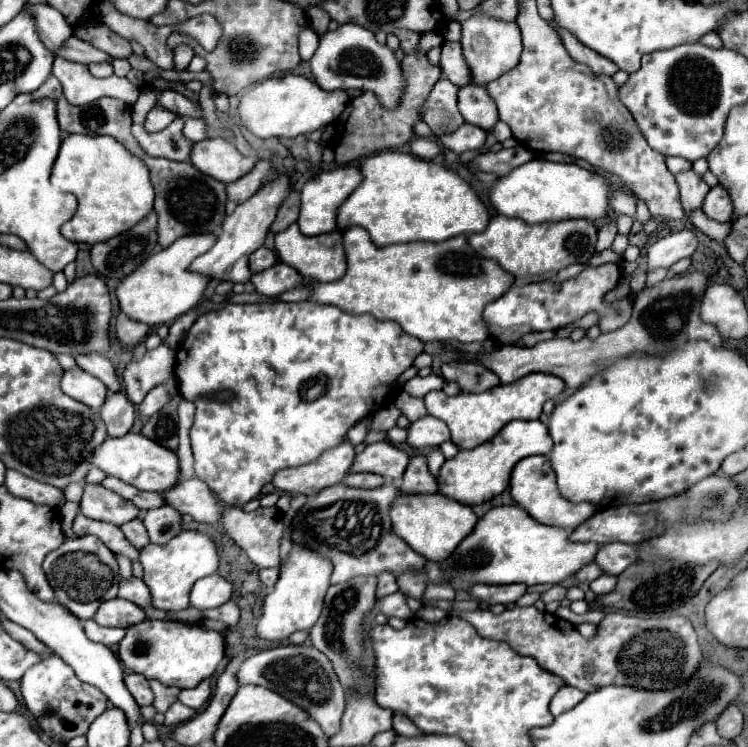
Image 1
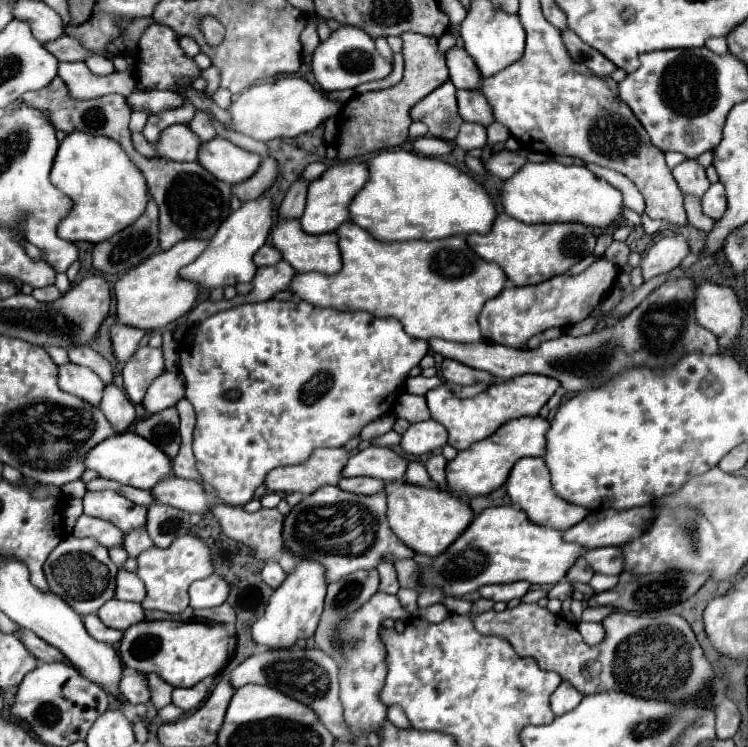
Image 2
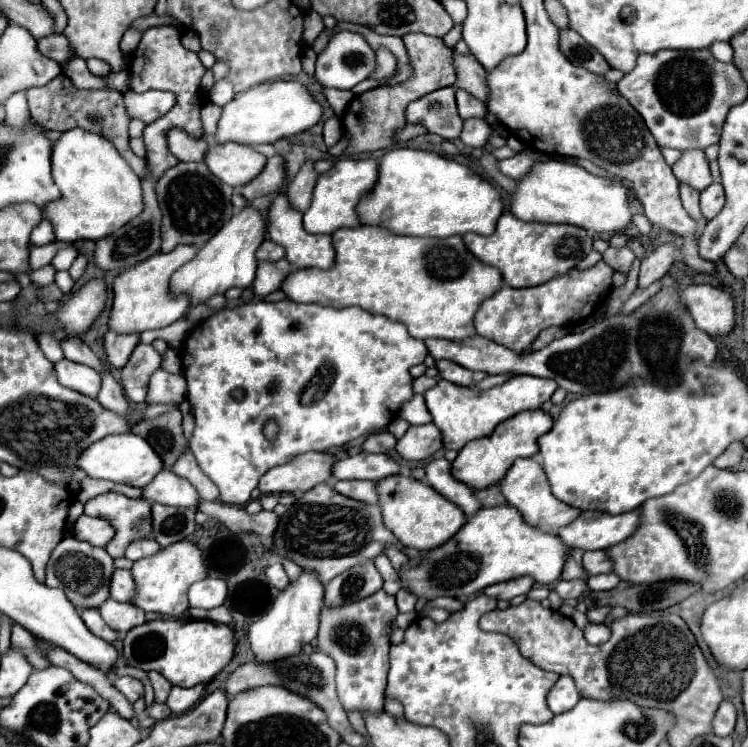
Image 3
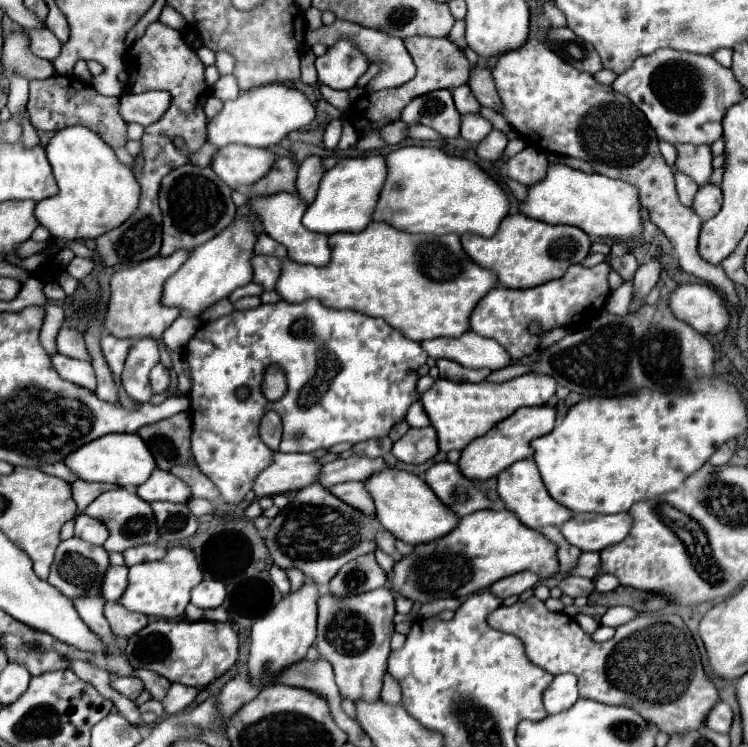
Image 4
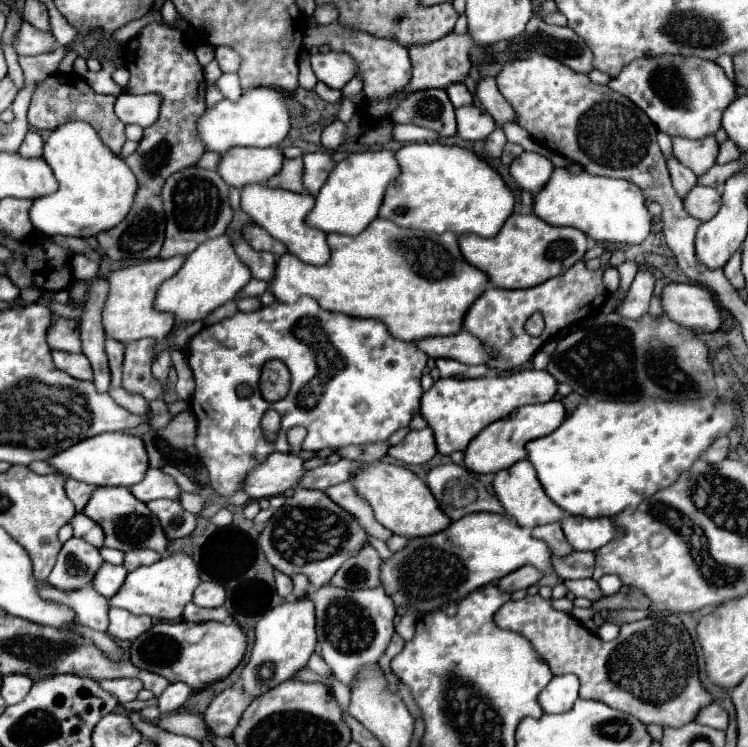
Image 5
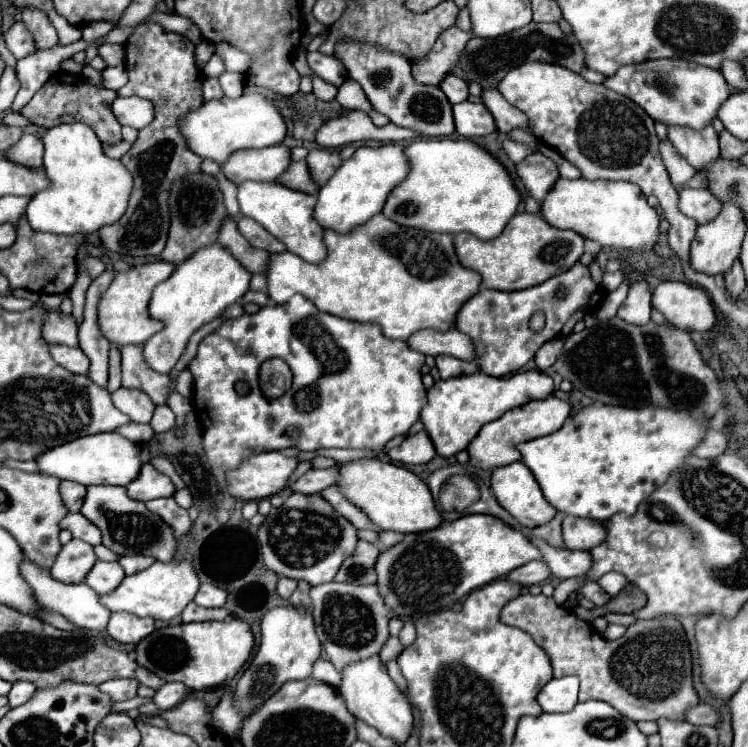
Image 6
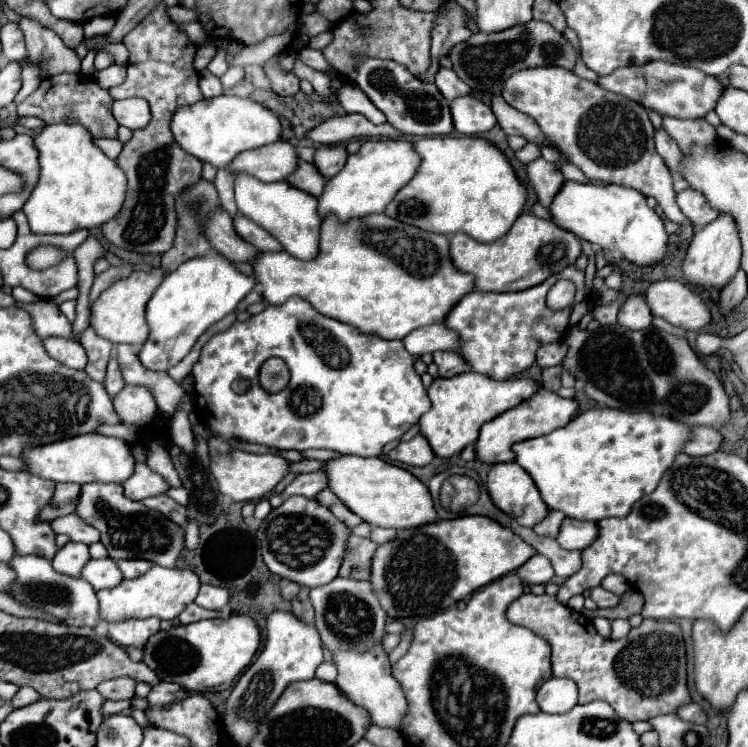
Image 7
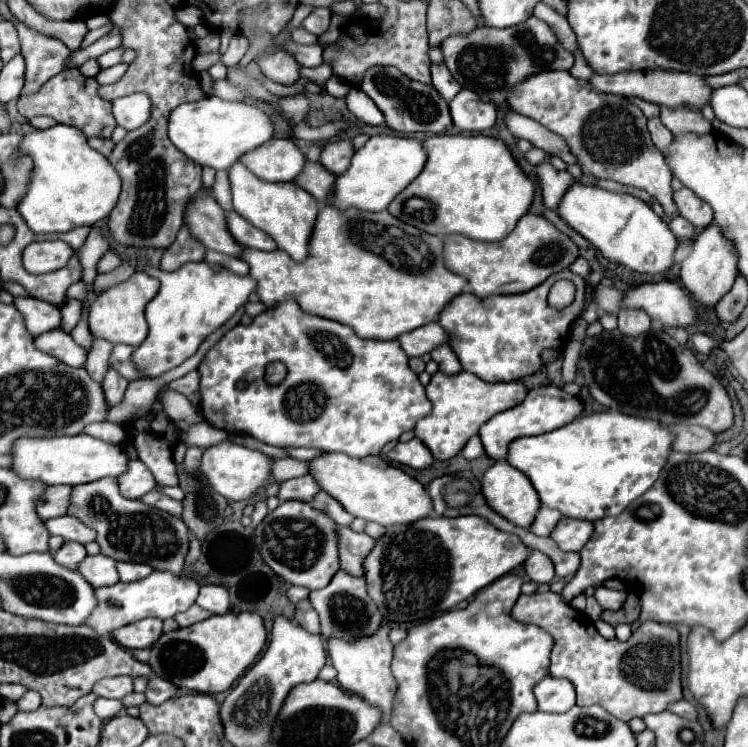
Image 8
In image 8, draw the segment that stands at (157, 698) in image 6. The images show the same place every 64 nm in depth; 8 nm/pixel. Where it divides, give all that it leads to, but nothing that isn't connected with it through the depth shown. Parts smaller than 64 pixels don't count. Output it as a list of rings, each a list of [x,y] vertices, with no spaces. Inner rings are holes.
[[[160,676],[150,678],[148,688],[146,688],[146,692],[144,692],[144,696],[146,696],[146,700],[148,700],[150,704],[162,704],[162,702],[166,702],[168,698],[178,696],[178,694],[180,694],[180,688],[172,686],[168,680],[164,680],[164,678],[160,678]]]

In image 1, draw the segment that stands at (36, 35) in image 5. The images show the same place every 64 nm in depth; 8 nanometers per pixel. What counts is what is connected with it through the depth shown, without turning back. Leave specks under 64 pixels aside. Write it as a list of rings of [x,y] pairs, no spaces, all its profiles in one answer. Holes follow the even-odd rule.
[[[70,36],[70,38],[62,44],[60,52],[56,52],[56,56],[66,58],[66,60],[70,60],[70,62],[80,62],[80,64],[110,62],[110,60],[112,60],[106,52],[94,48],[92,44],[80,40],[80,38],[76,38],[76,36]]]

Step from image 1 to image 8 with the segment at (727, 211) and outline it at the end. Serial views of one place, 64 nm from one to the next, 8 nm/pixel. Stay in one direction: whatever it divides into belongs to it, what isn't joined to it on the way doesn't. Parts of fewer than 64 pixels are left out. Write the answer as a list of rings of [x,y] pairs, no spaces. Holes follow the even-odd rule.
[[[680,188],[678,192],[672,194],[672,200],[674,200],[680,216],[684,216],[696,228],[706,228],[708,224],[712,224],[712,220],[714,220],[712,208],[702,198],[698,198],[690,188]]]

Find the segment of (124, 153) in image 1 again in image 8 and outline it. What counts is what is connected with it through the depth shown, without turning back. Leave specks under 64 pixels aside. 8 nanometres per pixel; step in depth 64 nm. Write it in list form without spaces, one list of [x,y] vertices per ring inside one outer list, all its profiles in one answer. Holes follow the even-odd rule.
[[[56,124],[54,128],[24,134],[12,158],[30,156],[32,172],[28,192],[16,210],[32,232],[68,232],[78,226],[94,226],[106,218],[120,196],[120,176],[106,156],[92,150],[78,128]]]

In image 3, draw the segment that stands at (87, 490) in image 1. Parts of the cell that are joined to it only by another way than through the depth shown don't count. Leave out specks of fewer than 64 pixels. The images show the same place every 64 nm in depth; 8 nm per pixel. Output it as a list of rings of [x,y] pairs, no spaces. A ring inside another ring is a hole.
[[[106,492],[86,502],[84,514],[104,518],[116,530],[114,538],[106,544],[106,552],[112,558],[124,556],[124,550],[132,540],[152,536],[150,504],[144,498],[136,500],[118,492]]]

